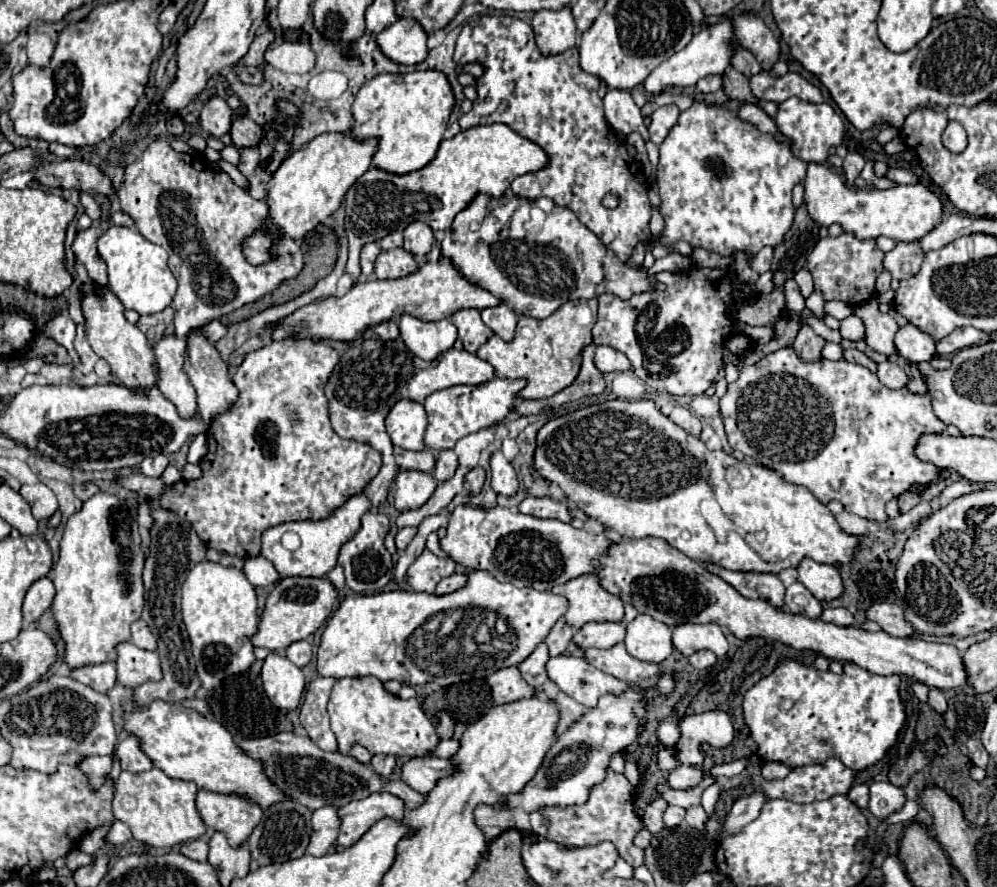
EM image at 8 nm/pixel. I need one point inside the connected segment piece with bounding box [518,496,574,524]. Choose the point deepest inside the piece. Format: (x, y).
(542, 507)

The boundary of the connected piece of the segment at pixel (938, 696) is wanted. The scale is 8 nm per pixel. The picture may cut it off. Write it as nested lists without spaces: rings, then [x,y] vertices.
[[[932,688],[932,690],[930,690],[930,694],[928,694],[928,704],[930,704],[930,708],[934,708],[938,714],[944,714],[944,712],[948,710],[948,700],[946,700],[944,692],[938,690],[938,688]]]

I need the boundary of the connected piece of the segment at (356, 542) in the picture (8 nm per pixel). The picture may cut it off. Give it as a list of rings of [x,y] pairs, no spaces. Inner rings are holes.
[[[366,512],[360,522],[360,530],[342,544],[338,564],[344,568],[346,586],[356,594],[376,594],[392,578],[392,556],[384,546],[384,536],[388,532],[388,518],[382,512]]]

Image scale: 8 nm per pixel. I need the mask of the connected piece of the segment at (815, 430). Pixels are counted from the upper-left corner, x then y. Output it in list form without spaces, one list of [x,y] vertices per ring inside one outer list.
[[[780,348],[780,350],[764,356],[760,362],[746,366],[740,372],[738,380],[728,384],[728,392],[724,394],[724,398],[720,398],[720,414],[722,414],[726,436],[728,436],[728,442],[730,442],[732,448],[740,450],[746,456],[752,456],[756,462],[780,472],[786,482],[808,488],[824,504],[828,504],[830,500],[840,500],[848,512],[852,512],[860,518],[868,518],[868,520],[876,520],[876,522],[888,520],[888,516],[884,512],[884,506],[886,506],[888,500],[898,498],[902,492],[910,490],[910,486],[914,486],[914,484],[926,486],[926,484],[930,484],[938,478],[938,468],[932,462],[924,462],[914,454],[922,434],[942,434],[946,430],[946,424],[940,418],[936,418],[934,412],[932,412],[930,394],[914,394],[906,386],[902,386],[898,390],[890,390],[890,388],[886,388],[884,384],[878,382],[878,376],[874,372],[870,372],[868,368],[864,368],[860,364],[848,362],[844,358],[838,360],[838,362],[824,360],[824,358],[816,360],[816,362],[804,362],[804,360],[800,360],[800,356],[794,348]]]

